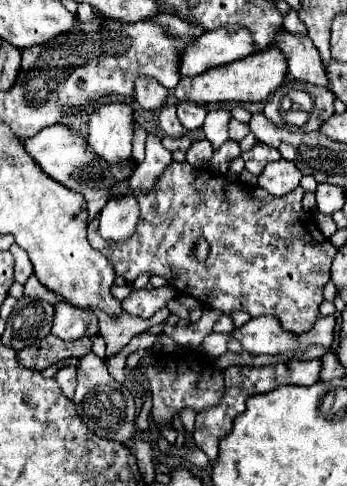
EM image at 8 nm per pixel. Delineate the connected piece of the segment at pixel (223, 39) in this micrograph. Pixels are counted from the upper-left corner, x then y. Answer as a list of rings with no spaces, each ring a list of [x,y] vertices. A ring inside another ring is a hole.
[[[217,28],[205,32],[181,56],[181,76],[197,76],[209,68],[241,60],[243,56],[251,56],[251,52],[259,52],[259,48],[251,44],[251,32],[247,32],[247,28]]]

